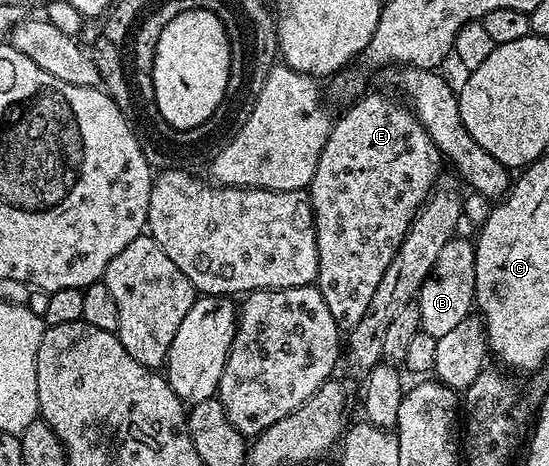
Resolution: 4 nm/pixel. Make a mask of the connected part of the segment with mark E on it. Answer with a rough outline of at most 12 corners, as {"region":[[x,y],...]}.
{"region":[[359,97],[308,187],[320,296],[360,324],[444,159]]}

